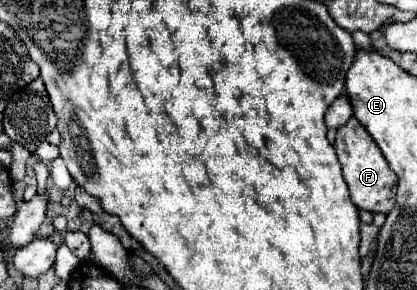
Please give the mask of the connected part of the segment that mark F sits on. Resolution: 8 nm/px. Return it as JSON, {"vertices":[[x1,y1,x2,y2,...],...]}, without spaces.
{"vertices":[[352,117,346,125,342,125,338,129,334,147,336,147,336,155,342,163,342,171,344,171,346,185,350,189,352,203,358,209,366,209,370,213,388,213,394,207,394,193,396,193,398,177,392,173,382,151,378,149,374,139,368,135,368,131,360,125,360,121,356,117]]}

